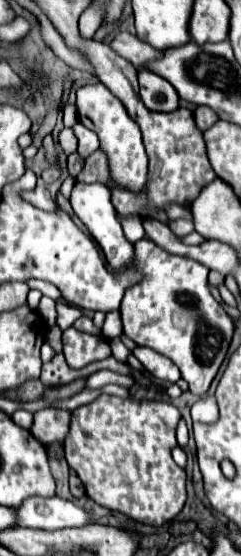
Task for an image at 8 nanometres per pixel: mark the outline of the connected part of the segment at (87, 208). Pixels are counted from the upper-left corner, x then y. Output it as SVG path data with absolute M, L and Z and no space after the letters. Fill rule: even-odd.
M77 183L73 187L73 193L71 193L71 207L73 207L75 215L87 225L89 233L93 235L93 239L101 247L107 263L113 269L129 269L135 263L135 247L123 235L121 223L115 217L115 207L111 203L111 191L107 189L107 185L103 185L103 183L91 183L91 185L89 183Z

